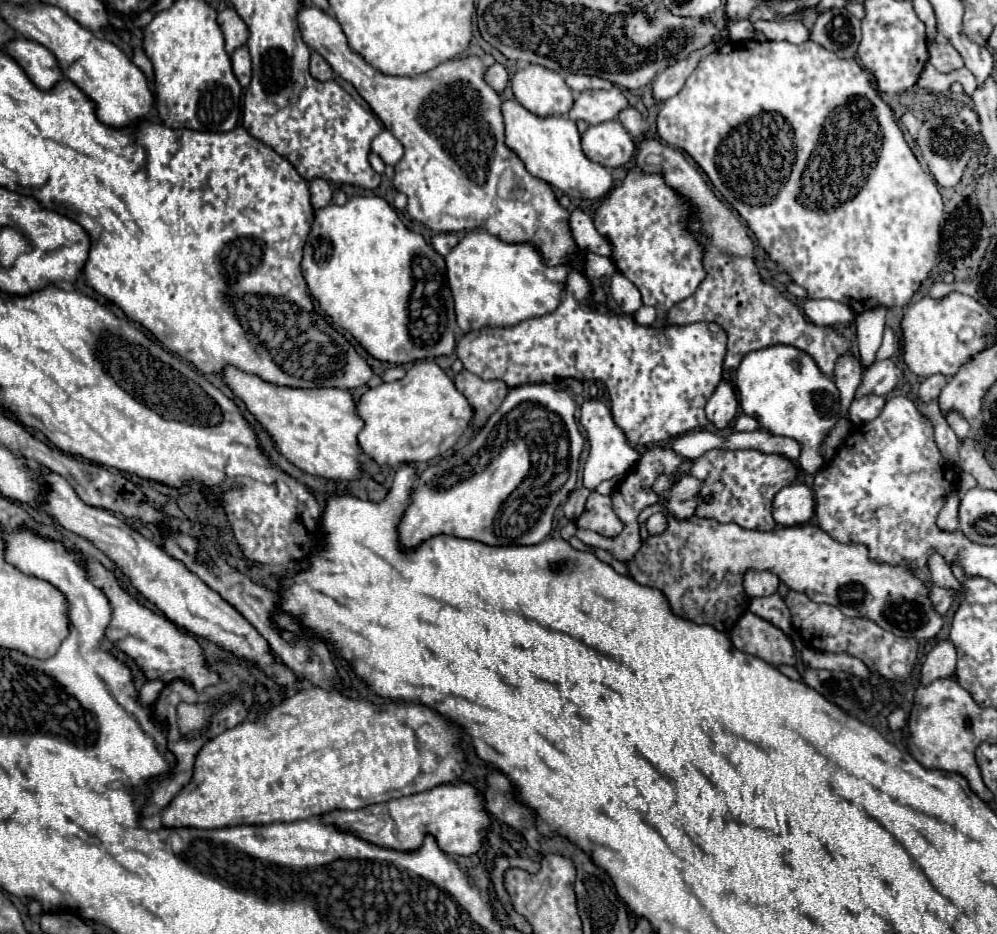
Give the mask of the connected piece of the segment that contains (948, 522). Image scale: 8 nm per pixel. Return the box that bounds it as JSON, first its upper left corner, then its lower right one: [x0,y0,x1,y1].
[937,493,959,531]

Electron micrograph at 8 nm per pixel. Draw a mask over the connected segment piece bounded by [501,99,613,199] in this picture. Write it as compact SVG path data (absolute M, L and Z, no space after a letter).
M505 99L501 105L501 113L505 119L505 145L523 161L525 169L533 177L547 181L549 185L563 193L579 193L569 197L599 199L611 191L613 187L611 173L603 165L583 155L577 125L567 115L539 117L527 111L517 99Z

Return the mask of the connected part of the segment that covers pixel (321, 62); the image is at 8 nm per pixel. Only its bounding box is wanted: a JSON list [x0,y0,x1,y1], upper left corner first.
[309,51,333,81]

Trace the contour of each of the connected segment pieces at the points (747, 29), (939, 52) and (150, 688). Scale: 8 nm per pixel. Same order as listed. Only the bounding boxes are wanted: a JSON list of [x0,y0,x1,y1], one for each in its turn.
[[725,17,753,43],[929,39,963,73],[137,681,163,705]]

